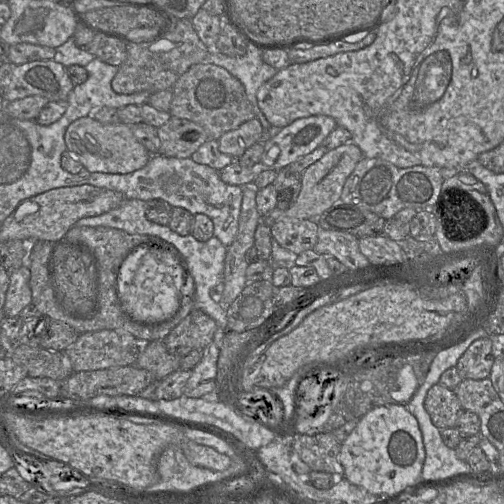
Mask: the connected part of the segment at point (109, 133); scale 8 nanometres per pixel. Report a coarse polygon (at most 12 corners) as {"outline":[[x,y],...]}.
{"outline":[[73,121],[66,152],[89,172],[126,174],[152,155],[132,125]]}

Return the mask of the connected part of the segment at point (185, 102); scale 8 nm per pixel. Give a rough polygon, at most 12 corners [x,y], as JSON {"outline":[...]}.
{"outline":[[212,63],[176,81],[172,117],[208,140],[255,118],[243,84]]}

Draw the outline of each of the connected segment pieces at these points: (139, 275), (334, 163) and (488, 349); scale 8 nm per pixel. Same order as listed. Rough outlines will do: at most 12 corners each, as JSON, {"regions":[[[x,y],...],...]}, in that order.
{"regions":[[[163,245],[120,266],[122,310],[142,324],[178,310],[182,270]],[[353,142],[301,174],[285,216],[315,220],[340,199],[362,158]],[[490,337],[459,358],[462,379],[489,378],[495,357]]]}

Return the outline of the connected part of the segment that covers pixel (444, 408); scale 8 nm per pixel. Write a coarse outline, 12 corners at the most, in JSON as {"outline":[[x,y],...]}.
{"outline":[[439,383],[424,406],[438,429],[455,427],[463,410],[455,391]]}

